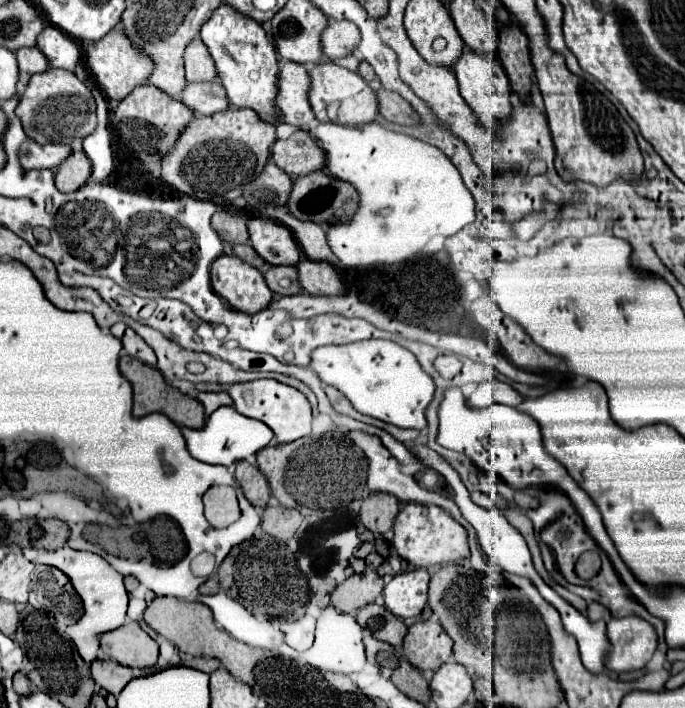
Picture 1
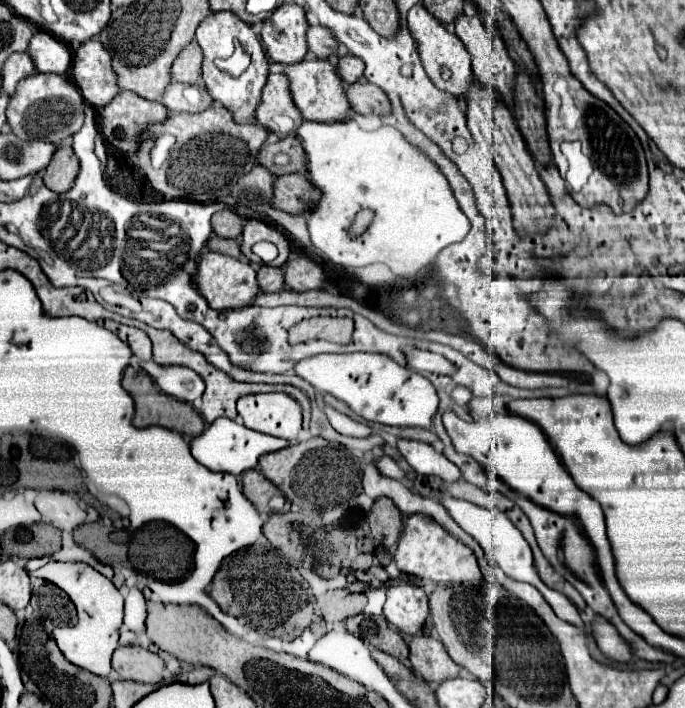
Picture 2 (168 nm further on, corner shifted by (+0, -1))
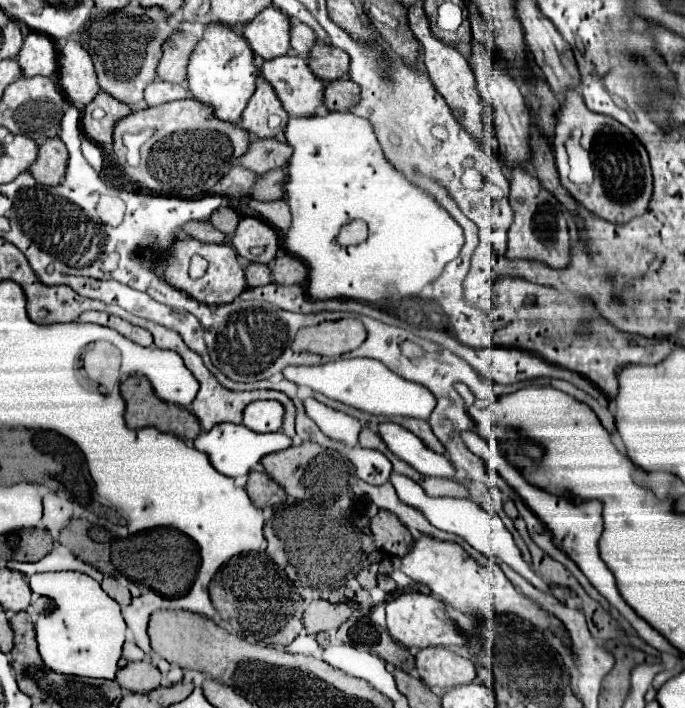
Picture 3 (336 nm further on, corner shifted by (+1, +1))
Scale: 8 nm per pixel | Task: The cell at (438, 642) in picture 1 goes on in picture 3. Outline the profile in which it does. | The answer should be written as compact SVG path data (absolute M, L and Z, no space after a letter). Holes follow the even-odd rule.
M426 647L416 655L416 671L428 687L458 687L476 677L476 667L470 659L456 655L446 647Z

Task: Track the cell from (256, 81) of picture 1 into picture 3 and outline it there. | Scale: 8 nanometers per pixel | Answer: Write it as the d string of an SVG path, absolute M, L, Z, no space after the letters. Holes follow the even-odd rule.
M210 25L204 31L204 37L194 47L190 61L188 61L188 91L192 97L200 103L206 103L214 109L216 117L222 121L238 123L242 117L242 111L246 109L246 103L250 101L250 95L256 87L258 69L252 63L254 53L250 51L246 39L238 33L234 33L226 25Z

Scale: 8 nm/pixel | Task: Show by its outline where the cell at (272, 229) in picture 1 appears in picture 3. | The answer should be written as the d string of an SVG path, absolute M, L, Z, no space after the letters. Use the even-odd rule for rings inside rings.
M244 217L236 227L232 245L234 245L236 253L248 261L270 263L278 251L278 235L264 221L256 219L256 217ZM254 247L262 247L264 253L254 257L250 253L250 249L254 249Z

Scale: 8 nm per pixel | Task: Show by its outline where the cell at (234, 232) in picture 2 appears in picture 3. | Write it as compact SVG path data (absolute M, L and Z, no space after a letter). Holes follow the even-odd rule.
M218 207L214 211L214 215L210 215L210 223L224 235L232 235L238 227L238 221L240 221L240 217L232 207Z

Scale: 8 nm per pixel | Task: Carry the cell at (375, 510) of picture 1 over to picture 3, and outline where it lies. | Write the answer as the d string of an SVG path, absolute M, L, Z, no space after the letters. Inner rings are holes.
M378 511L376 517L370 521L370 531L374 533L376 547L392 557L402 559L414 545L414 537L410 531L388 511Z

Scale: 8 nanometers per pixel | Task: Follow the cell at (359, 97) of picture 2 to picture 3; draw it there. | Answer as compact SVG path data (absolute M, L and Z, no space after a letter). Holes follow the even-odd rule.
M334 79L324 87L324 105L330 111L348 111L358 103L358 85L348 79Z

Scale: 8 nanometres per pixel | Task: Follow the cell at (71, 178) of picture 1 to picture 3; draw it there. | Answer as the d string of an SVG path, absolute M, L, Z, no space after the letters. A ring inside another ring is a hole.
M52 137L38 147L38 157L30 165L30 175L40 185L54 187L64 177L66 165L68 165L68 151L58 137Z

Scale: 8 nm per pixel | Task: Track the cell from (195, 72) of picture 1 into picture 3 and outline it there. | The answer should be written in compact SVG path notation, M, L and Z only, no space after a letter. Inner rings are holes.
M188 31L172 33L162 45L162 57L158 63L158 77L170 83L184 83L186 63L190 59L192 47L198 43L198 37Z

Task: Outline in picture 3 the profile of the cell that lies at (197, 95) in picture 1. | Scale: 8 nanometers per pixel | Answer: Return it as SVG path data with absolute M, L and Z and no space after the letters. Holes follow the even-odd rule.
M160 79L152 81L144 89L144 101L146 101L146 105L162 105L162 103L170 103L170 101L186 99L186 97L190 97L190 93L182 85L166 83L166 81L160 81Z

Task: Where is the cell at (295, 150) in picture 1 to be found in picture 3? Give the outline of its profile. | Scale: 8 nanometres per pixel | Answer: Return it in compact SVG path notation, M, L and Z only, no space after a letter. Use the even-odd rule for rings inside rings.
M256 139L250 143L248 151L240 157L240 165L262 175L276 167L286 167L292 155L292 147L288 143L280 143L276 139Z

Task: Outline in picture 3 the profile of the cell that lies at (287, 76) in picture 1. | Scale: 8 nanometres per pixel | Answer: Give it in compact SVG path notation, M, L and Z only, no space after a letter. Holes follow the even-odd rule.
M262 81L256 87L248 107L242 113L240 127L254 137L276 137L280 129L268 129L270 115L280 115L284 119L284 123L288 119L288 113L284 111L282 103L278 103L278 97L274 95L274 91L270 91L270 85L266 81Z

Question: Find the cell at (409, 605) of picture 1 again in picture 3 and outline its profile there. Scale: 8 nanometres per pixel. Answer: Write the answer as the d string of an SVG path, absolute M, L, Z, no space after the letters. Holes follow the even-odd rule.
M400 593L394 595L390 601L386 601L386 621L388 621L388 633L396 643L402 647L464 647L468 641L456 627L456 623L450 619L450 615L444 609L444 603L422 593Z

